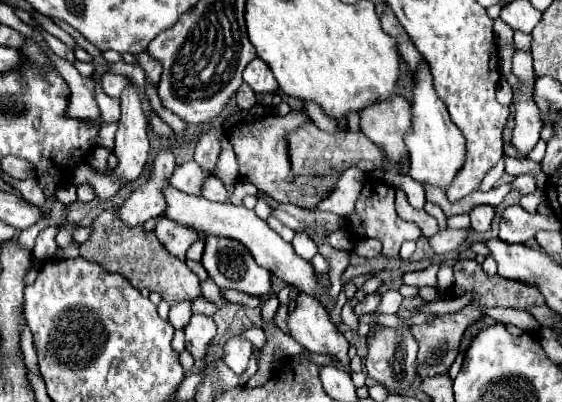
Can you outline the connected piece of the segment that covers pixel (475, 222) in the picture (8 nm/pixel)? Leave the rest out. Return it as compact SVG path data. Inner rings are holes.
M474 206L470 210L470 220L472 220L472 228L476 232L486 232L490 228L490 222L494 218L494 208L492 206Z

